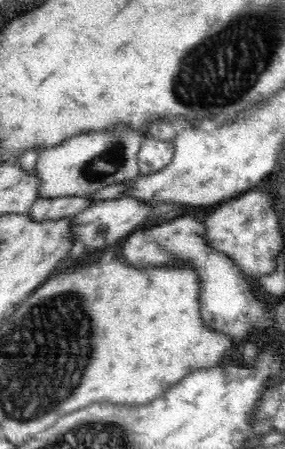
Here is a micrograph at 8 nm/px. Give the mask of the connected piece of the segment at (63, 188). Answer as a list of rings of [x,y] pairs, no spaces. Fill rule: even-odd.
[[[115,126],[108,130],[73,135],[61,145],[45,148],[38,155],[35,170],[39,176],[39,198],[65,196],[87,196],[113,185],[115,182],[131,180],[140,175],[137,153],[145,141],[147,133],[129,126]]]

